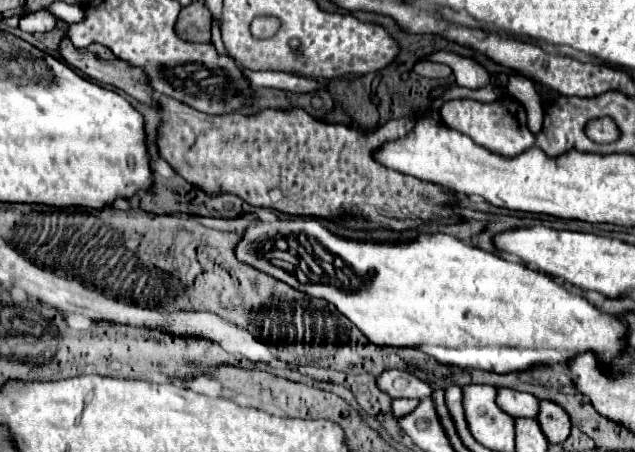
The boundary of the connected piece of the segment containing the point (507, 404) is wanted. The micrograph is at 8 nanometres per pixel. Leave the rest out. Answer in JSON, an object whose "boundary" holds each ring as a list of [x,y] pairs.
{"boundary":[[[496,388],[496,404],[514,418],[536,418],[538,414],[538,400],[528,392],[516,392],[512,388]]]}

